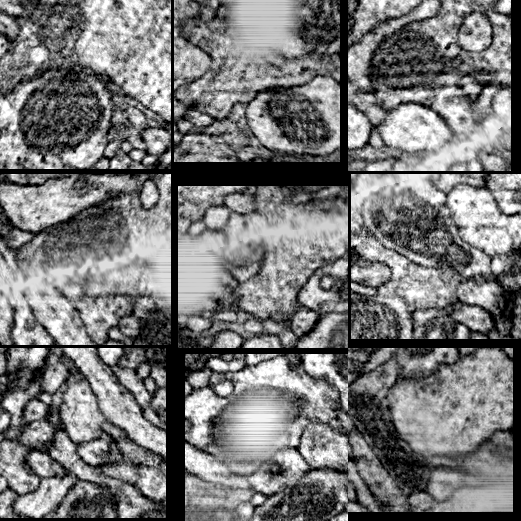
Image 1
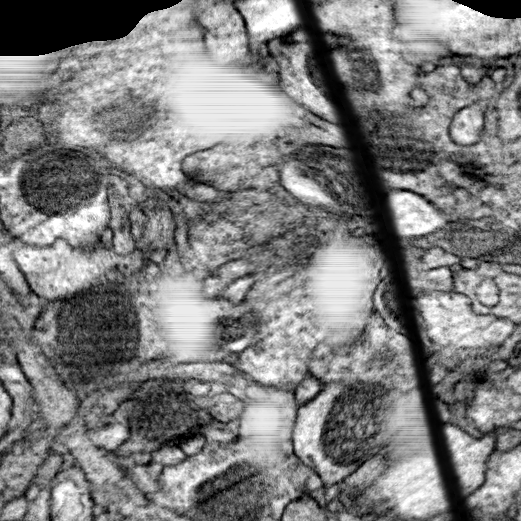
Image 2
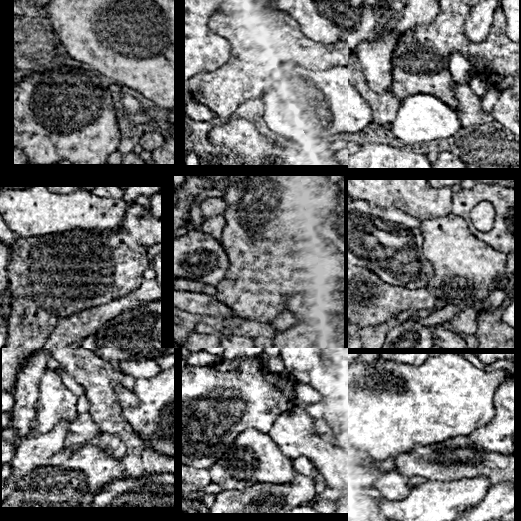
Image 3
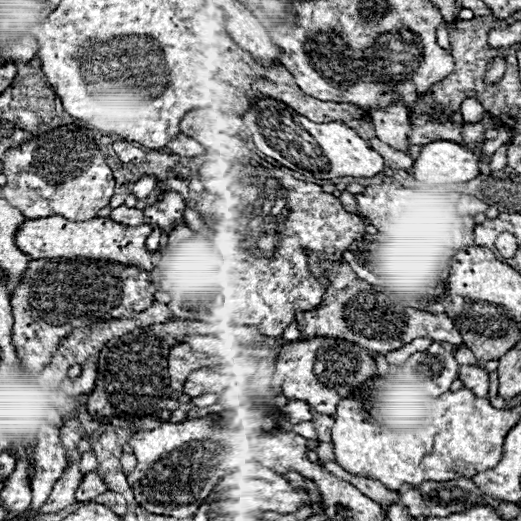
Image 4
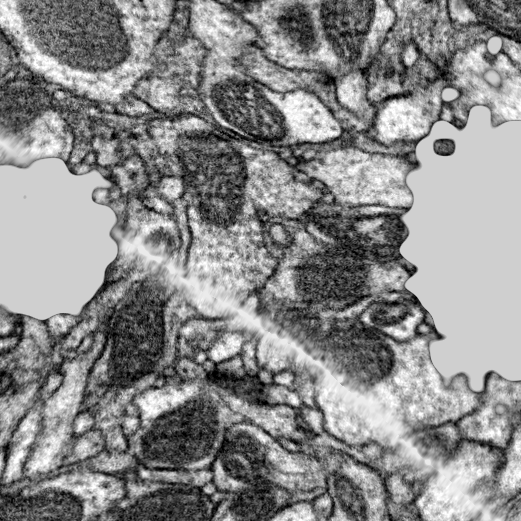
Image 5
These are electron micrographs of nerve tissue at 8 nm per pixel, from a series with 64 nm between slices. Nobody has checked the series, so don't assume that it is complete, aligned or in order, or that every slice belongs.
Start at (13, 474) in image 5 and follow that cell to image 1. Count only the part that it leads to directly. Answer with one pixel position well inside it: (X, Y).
(81, 416)

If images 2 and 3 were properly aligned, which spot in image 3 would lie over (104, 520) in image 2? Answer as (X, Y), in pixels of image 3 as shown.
(85, 420)

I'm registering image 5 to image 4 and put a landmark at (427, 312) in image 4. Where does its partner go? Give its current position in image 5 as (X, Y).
(384, 267)

